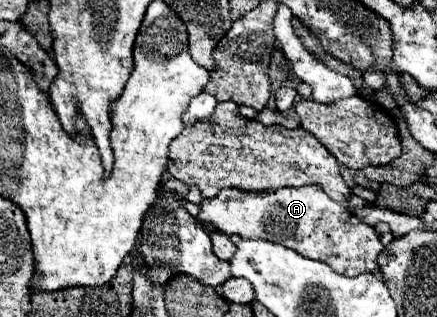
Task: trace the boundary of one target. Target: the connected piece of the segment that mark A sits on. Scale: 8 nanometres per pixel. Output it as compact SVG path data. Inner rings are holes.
M302 185L302 187L282 187L282 189L268 189L268 191L242 191L242 189L224 189L214 199L204 199L200 203L200 221L214 223L226 235L240 235L242 239L264 239L280 245L288 245L296 249L296 253L324 261L336 273L346 277L356 277L362 273L372 273L378 269L378 255L384 249L374 227L356 221L348 209L336 205L318 185Z

